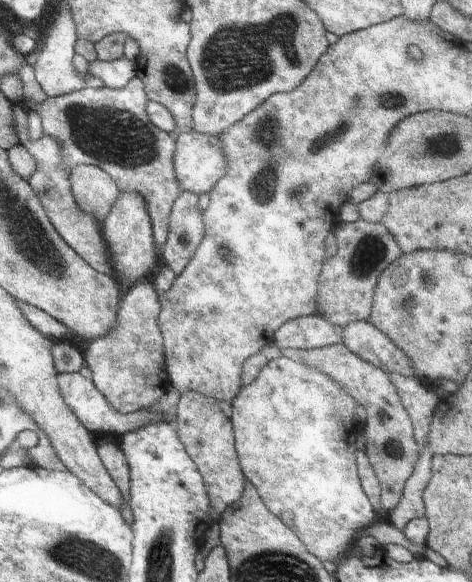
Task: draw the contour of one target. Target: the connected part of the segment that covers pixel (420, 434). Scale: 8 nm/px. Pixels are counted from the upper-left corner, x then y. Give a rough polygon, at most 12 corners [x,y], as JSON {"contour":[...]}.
{"contour":[[391,372],[420,451],[428,443],[436,391]]}

